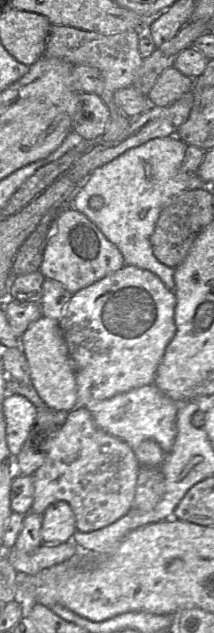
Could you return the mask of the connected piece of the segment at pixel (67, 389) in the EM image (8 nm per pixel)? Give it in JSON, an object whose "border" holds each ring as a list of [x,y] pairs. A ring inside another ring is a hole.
{"border":[[[41,316],[21,336],[19,347],[29,367],[31,385],[45,406],[57,412],[69,413],[75,409],[77,407],[75,370],[59,321]]]}

